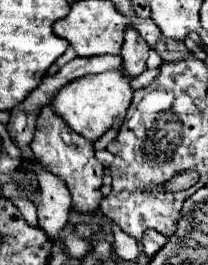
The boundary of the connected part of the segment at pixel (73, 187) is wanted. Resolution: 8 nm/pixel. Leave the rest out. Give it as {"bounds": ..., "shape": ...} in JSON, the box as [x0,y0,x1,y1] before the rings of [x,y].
{"bounds":[31,105,103,215],"shape":[[[45,105],[41,109],[31,149],[41,159],[41,163],[49,167],[53,175],[61,177],[67,183],[73,197],[73,207],[77,211],[89,215],[99,207],[103,199],[99,193],[103,181],[103,165],[93,155],[93,143],[89,139],[83,139],[79,133],[71,131],[71,127],[67,127],[67,123],[63,123],[63,119],[53,113],[51,105]]]}

